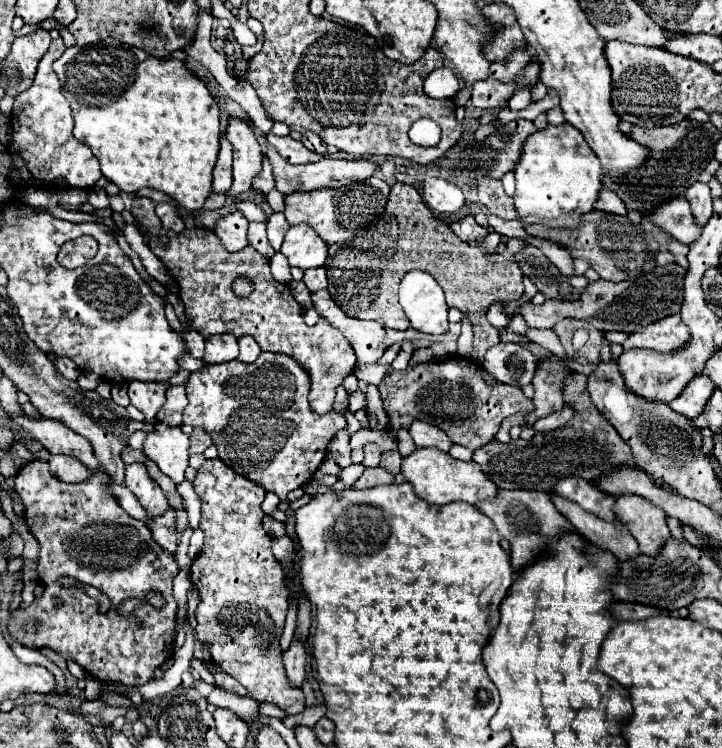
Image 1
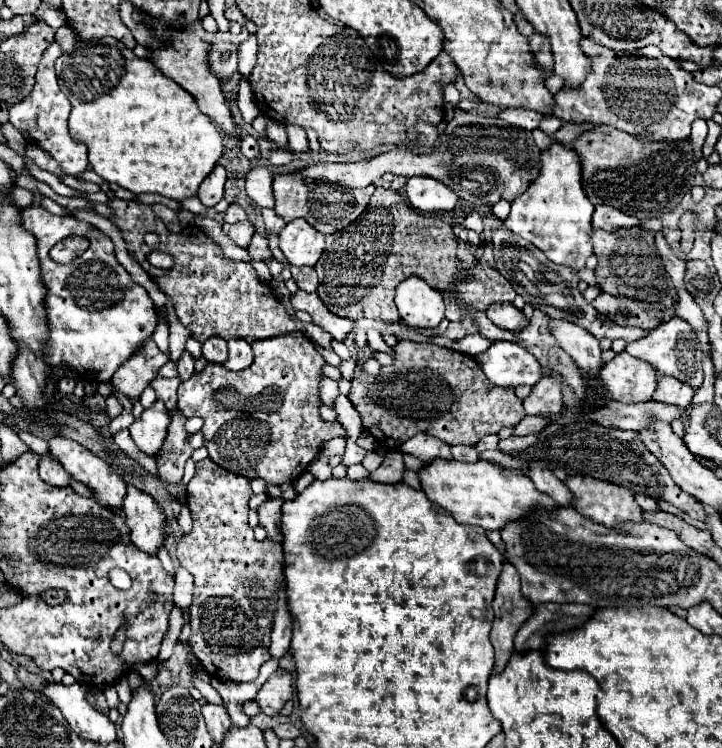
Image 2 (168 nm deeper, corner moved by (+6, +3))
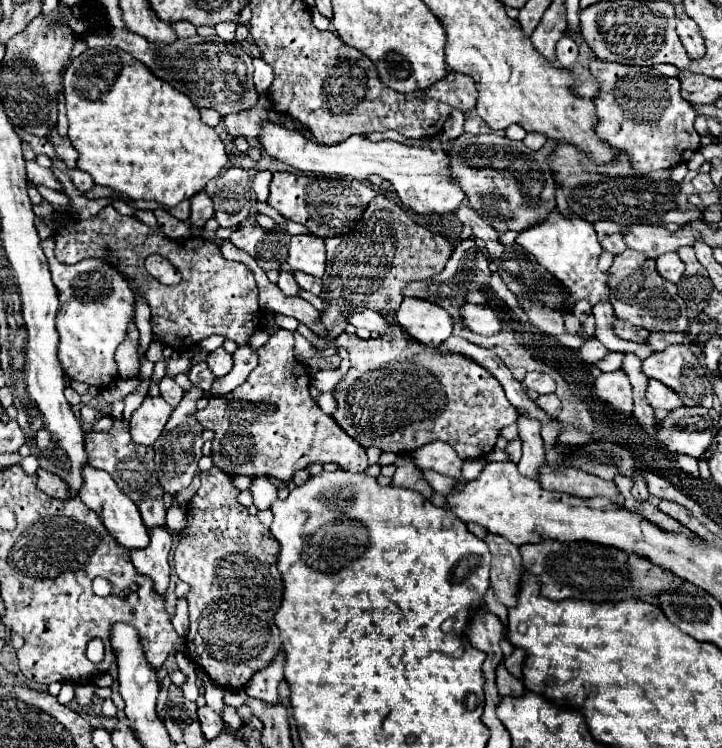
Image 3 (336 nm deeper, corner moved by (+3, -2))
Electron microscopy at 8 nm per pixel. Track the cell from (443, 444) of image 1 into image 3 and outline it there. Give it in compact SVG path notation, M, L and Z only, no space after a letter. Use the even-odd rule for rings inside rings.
M429 442L411 454L419 470L435 470L451 478L461 478L461 458L447 442Z

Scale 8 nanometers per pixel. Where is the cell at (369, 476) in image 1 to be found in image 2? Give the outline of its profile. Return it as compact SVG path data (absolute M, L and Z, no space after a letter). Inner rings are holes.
M388 453L384 463L374 473L370 473L370 479L378 483L400 483L402 475L404 475L402 453Z

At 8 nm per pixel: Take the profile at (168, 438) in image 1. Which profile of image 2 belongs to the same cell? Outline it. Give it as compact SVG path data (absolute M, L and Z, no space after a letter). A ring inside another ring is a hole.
M154 401L154 405L150 409L146 409L140 419L136 419L128 431L130 437L134 439L136 447L140 451L144 451L146 455L156 455L158 449L164 443L166 437L166 429L170 425L170 413L168 409L162 405L162 401Z

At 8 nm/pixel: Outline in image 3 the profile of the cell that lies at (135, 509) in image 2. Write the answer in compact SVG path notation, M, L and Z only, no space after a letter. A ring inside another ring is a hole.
M155 526L155 528L147 528L149 532L149 546L145 548L133 548L131 550L131 560L133 566L137 568L137 572L153 578L155 582L155 590L159 594L163 594L169 586L169 550L171 550L171 534L167 528L163 526Z

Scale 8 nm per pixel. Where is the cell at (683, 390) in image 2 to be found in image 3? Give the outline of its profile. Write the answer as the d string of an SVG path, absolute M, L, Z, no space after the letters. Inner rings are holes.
M651 380L651 382L649 382L647 400L649 400L649 404L651 404L655 410L673 412L673 410L677 410L677 408L683 406L679 394L675 394L675 390L669 390L669 386L663 386L663 384L657 382L657 380Z

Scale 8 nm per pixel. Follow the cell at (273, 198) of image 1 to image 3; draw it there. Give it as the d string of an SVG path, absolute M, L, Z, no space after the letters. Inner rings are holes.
M259 170L253 178L253 190L257 196L257 202L267 204L269 198L269 184L271 184L271 172L269 170Z

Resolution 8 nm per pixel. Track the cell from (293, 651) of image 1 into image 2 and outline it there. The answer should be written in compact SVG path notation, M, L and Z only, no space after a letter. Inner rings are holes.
M278 669L254 697L260 711L268 717L278 715L280 709L290 699L292 699L292 673L288 673L284 669Z

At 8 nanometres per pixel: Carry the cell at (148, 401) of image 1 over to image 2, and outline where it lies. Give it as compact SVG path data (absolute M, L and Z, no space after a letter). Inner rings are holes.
M150 339L146 345L142 345L142 349L138 349L138 353L134 353L134 357L130 357L130 361L126 361L126 365L120 365L112 377L112 385L130 399L138 399L144 387L148 387L150 381L158 377L156 371L168 363L168 359L168 353L162 353Z

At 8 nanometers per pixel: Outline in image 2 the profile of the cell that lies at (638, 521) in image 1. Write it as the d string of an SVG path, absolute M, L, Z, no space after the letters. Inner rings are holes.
M566 477L564 483L574 495L572 507L598 523L612 527L620 521L642 521L642 509L630 489L594 477Z

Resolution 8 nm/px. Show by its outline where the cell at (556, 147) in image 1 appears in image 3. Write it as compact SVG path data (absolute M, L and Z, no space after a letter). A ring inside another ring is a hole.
M555 208L553 212L547 214L545 220L519 232L515 242L523 250L533 254L541 266L545 266L553 276L557 276L565 284L565 288L571 294L569 298L571 304L575 304L581 298L587 298L591 304L597 304L599 300L609 298L609 278L607 274L597 270L597 260L603 248L597 240L597 232L593 224L589 224L581 216L577 214L563 216L563 212Z

